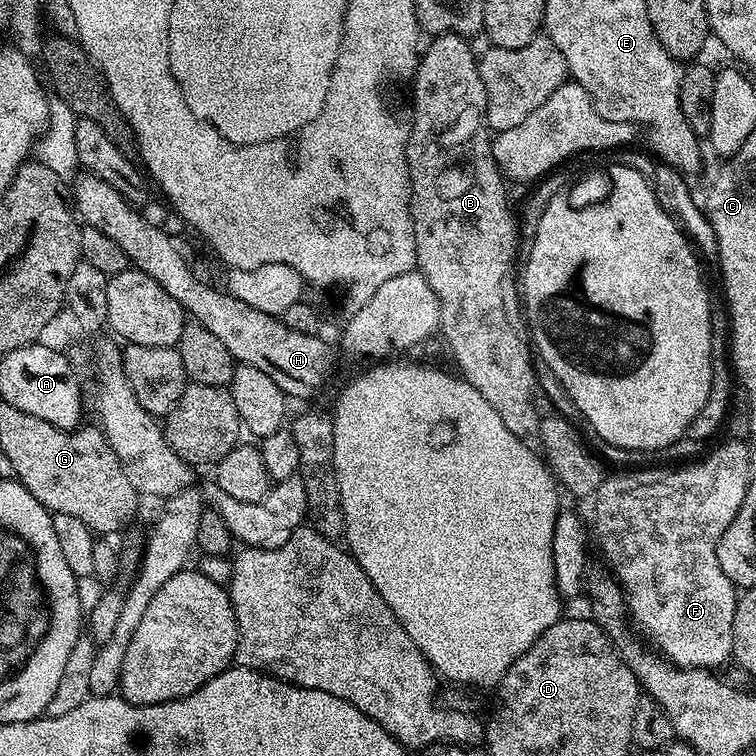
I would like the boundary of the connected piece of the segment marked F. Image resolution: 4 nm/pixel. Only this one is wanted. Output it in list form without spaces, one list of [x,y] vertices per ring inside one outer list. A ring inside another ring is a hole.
[[[731,438],[725,439],[725,444],[720,444],[713,450],[709,456],[701,458],[697,464],[688,464],[685,468],[644,468],[641,472],[620,472],[617,476],[609,475],[602,482],[602,486],[597,490],[594,497],[594,503],[596,503],[596,532],[594,528],[594,536],[600,539],[600,548],[604,551],[604,556],[608,559],[607,567],[610,569],[611,575],[616,577],[617,584],[624,592],[624,602],[627,611],[630,613],[630,620],[633,625],[636,624],[645,632],[646,635],[652,639],[651,647],[655,649],[659,655],[663,656],[665,660],[670,664],[675,664],[678,668],[706,668],[709,670],[716,670],[719,664],[729,663],[732,660],[732,631],[734,630],[734,614],[736,613],[736,602],[738,599],[738,589],[735,584],[730,582],[730,578],[726,578],[726,574],[722,574],[722,566],[718,566],[718,554],[716,553],[716,547],[718,546],[718,538],[722,538],[722,534],[726,534],[726,526],[730,526],[730,522],[734,522],[734,514],[738,514],[738,510],[742,506],[742,502],[746,498],[746,490],[749,484],[753,483],[754,476],[752,476],[752,456],[748,453],[749,445],[742,440],[734,440]]]

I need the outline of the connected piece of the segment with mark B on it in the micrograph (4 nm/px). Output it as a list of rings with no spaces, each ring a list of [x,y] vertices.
[[[447,32],[441,36],[432,36],[423,49],[422,55],[419,57],[414,79],[412,84],[412,108],[416,113],[412,116],[412,124],[408,128],[408,145],[406,146],[406,158],[408,159],[408,209],[412,215],[412,225],[414,226],[414,238],[416,239],[416,268],[426,278],[426,282],[430,284],[430,290],[434,292],[440,303],[440,326],[439,335],[444,335],[444,340],[448,343],[448,348],[452,351],[452,356],[456,359],[459,375],[467,380],[469,384],[478,390],[478,394],[482,394],[482,398],[486,398],[486,402],[490,402],[490,406],[494,406],[494,410],[498,410],[498,418],[502,418],[502,423],[506,425],[506,430],[510,430],[510,434],[514,434],[518,439],[525,442],[532,442],[539,437],[540,419],[534,412],[534,398],[532,393],[537,391],[536,376],[532,373],[532,360],[528,357],[529,345],[520,341],[520,336],[516,333],[516,328],[512,325],[512,320],[508,317],[508,308],[504,305],[504,275],[508,272],[512,260],[517,259],[518,245],[518,220],[514,215],[512,217],[512,208],[508,205],[508,192],[504,189],[506,185],[505,177],[500,171],[498,162],[492,153],[492,136],[490,129],[484,119],[484,111],[486,110],[486,86],[482,86],[482,74],[478,63],[477,53],[472,53],[472,48],[467,39],[453,32]]]

